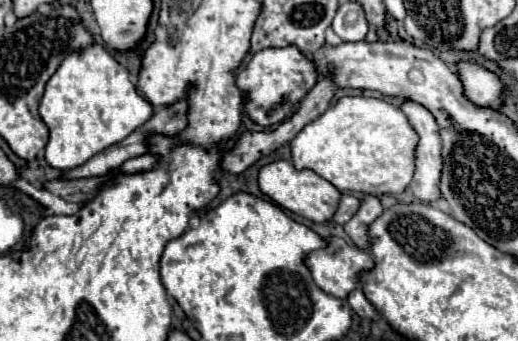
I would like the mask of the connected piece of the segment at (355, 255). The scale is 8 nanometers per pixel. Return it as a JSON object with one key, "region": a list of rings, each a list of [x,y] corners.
{"region":[[[343,238],[327,240],[327,246],[311,252],[305,262],[317,286],[335,298],[347,298],[359,286],[361,274],[375,268],[369,252],[347,246]]]}

